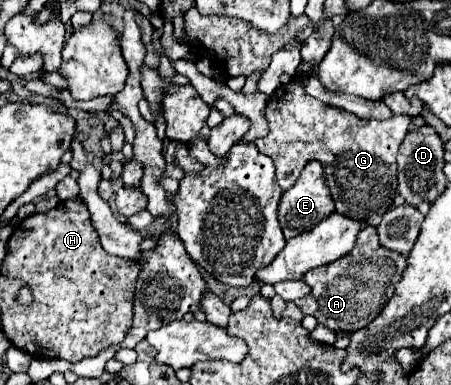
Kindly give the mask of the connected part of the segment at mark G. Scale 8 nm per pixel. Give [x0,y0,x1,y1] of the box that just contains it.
[254,78,410,226]

